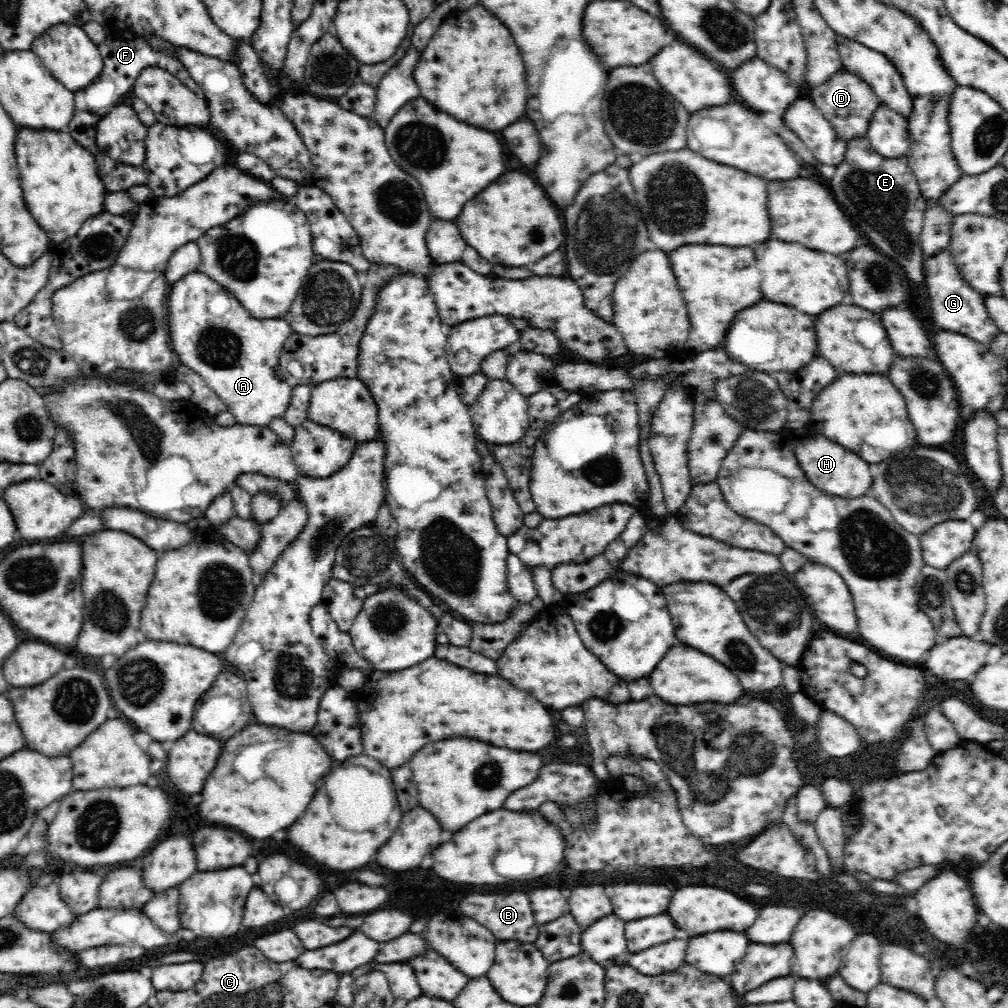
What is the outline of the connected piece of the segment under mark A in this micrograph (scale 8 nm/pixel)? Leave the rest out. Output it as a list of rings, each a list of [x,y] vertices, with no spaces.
[[[202,269],[189,272],[186,276],[169,284],[167,312],[170,344],[180,356],[177,362],[186,365],[200,375],[206,384],[225,402],[228,411],[238,423],[268,427],[273,418],[285,418],[292,400],[292,386],[276,377],[274,366],[279,364],[286,338],[293,330],[282,319],[257,319],[248,313],[242,303],[231,297],[223,286],[204,274]]]

